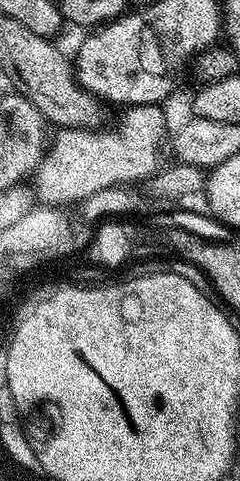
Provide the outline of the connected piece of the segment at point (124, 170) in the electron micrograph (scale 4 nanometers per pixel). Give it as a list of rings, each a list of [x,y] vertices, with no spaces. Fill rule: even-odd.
[[[159,104],[155,105],[130,105],[123,110],[124,113],[116,121],[116,126],[113,129],[100,129],[101,127],[89,127],[87,129],[63,129],[59,130],[56,138],[51,138],[50,144],[47,146],[44,157],[41,158],[39,165],[34,170],[34,178],[36,177],[36,185],[34,184],[34,193],[37,198],[40,197],[45,206],[48,207],[65,207],[73,201],[73,203],[79,203],[85,201],[90,195],[94,195],[94,191],[102,191],[106,187],[114,187],[115,185],[125,186],[127,183],[134,183],[130,181],[138,181],[142,177],[148,177],[156,169],[156,164],[160,161],[160,144],[164,141],[164,113]]]

